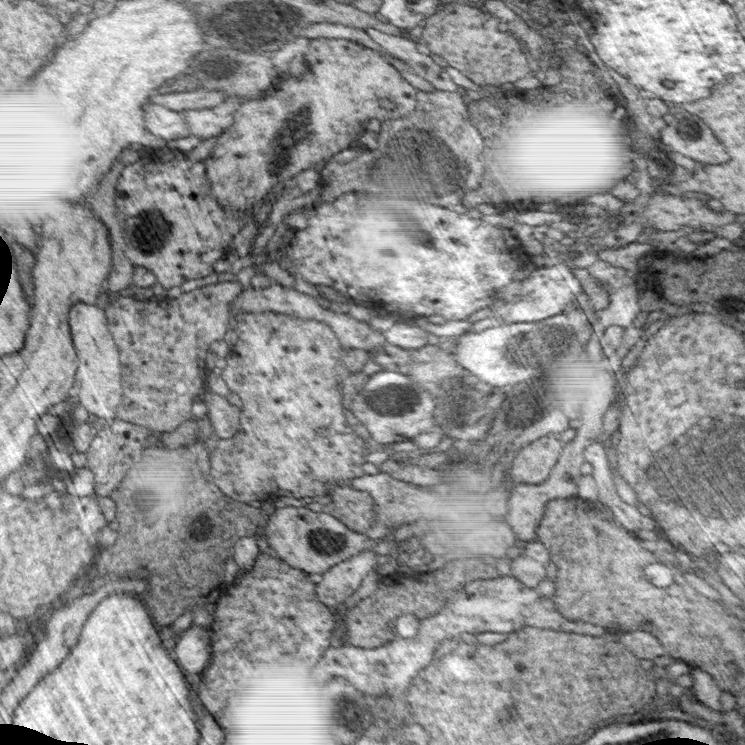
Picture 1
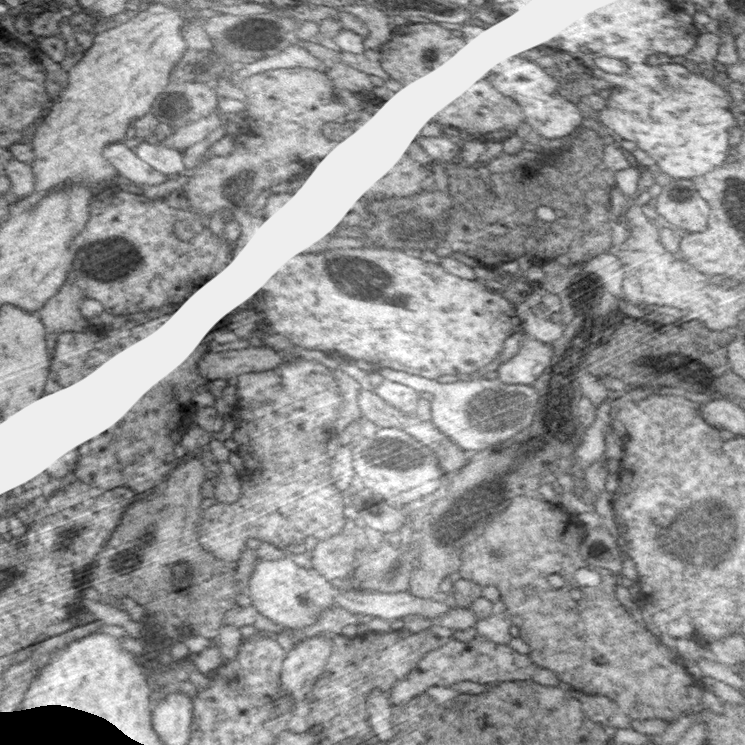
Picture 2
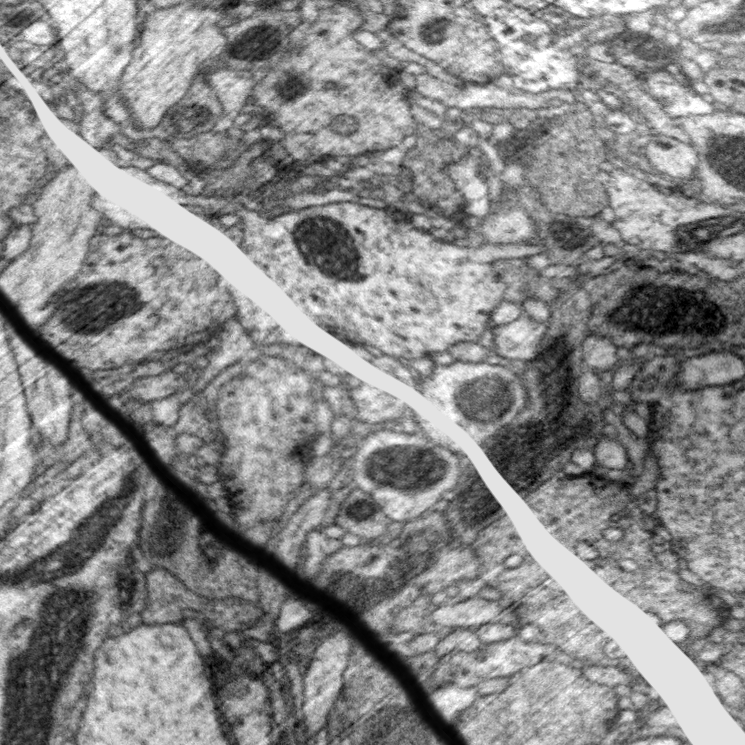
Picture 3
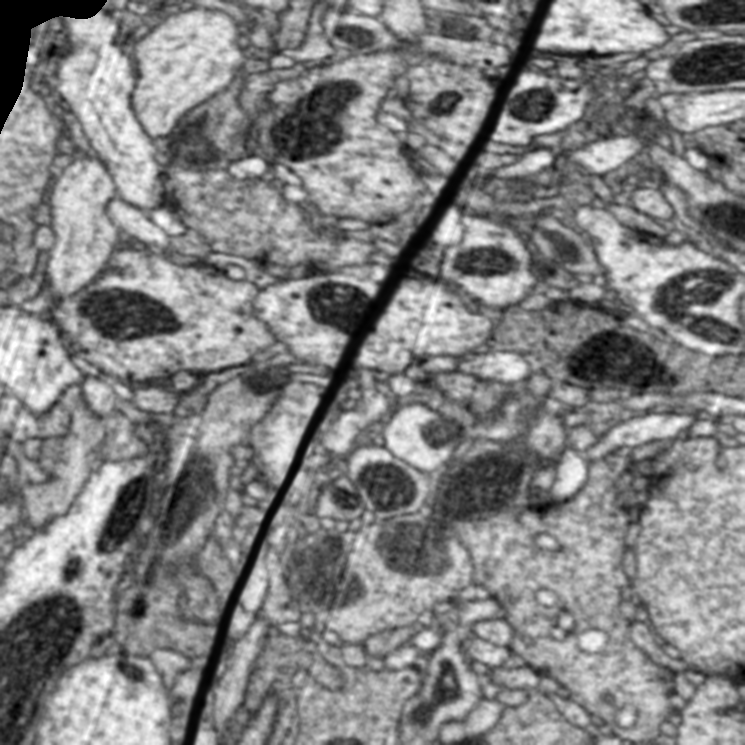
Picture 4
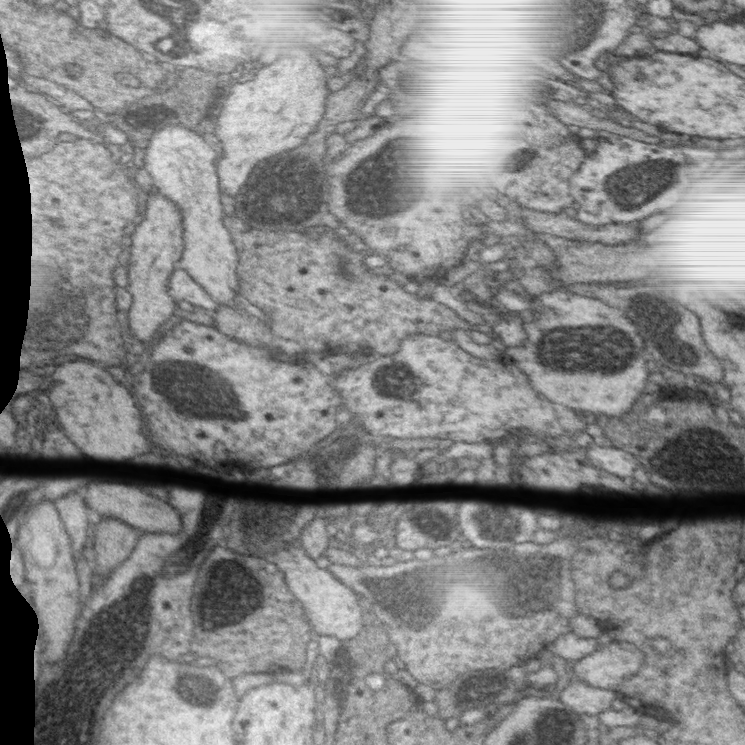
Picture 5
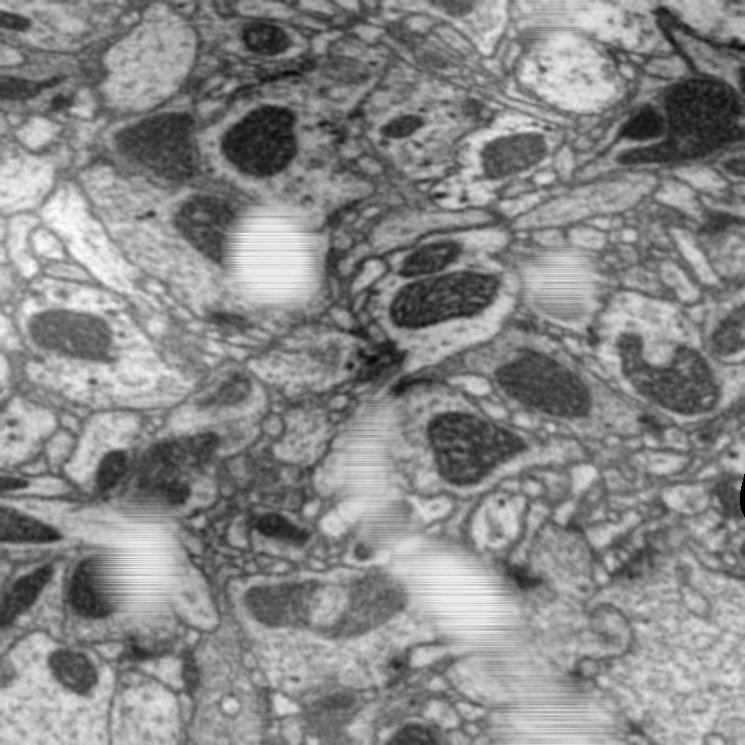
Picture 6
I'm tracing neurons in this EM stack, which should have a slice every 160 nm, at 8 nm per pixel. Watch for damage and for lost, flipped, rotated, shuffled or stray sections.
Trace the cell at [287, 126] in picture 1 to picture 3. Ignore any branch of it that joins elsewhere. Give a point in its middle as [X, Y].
[322, 77]

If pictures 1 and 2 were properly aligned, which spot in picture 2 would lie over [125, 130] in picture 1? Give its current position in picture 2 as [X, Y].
[98, 175]

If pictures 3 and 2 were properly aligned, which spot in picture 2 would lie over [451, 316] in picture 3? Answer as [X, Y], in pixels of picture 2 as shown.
[473, 346]

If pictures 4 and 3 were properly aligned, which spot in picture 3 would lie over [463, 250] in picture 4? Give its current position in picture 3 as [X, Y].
[480, 212]

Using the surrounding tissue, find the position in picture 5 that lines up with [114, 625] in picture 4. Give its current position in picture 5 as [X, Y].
[185, 649]

